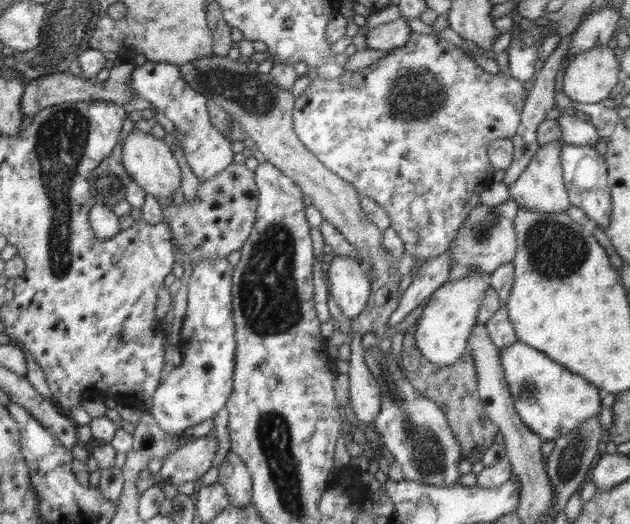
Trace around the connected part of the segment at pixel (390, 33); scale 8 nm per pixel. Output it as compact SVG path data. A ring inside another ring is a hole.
M403 16L366 33L366 46L373 50L392 50L407 44L411 36L411 29Z

